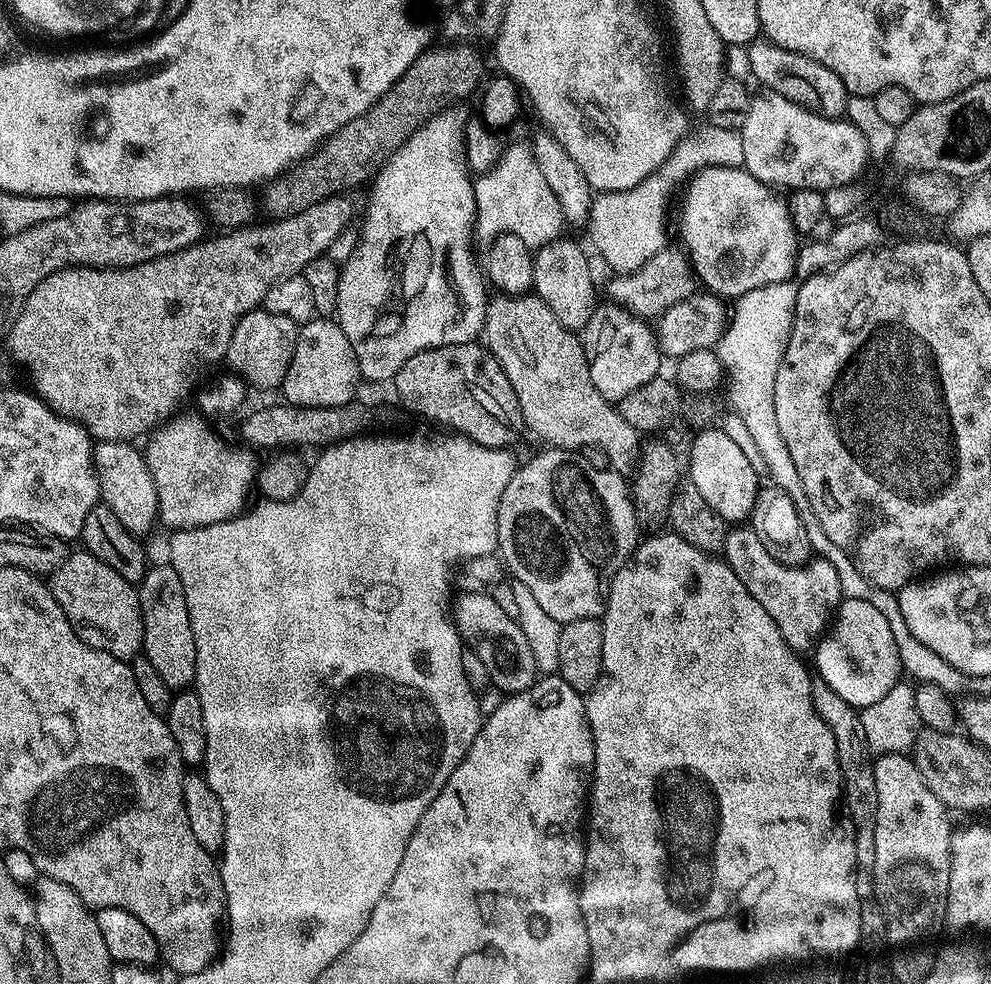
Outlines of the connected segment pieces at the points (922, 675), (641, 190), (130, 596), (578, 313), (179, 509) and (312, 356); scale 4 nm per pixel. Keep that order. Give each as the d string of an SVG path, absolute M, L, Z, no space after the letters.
M815 522L806 523L806 538L810 538L813 553L819 559L830 562L830 566L834 566L834 570L838 572L841 597L858 598L862 602L870 602L870 606L876 607L882 613L882 618L886 618L886 623L890 626L890 634L894 634L894 646L898 646L898 658L900 659L903 675L905 677L913 676L913 678L908 678L921 684L934 683L948 692L948 695L952 698L958 697L962 674L954 666L950 666L946 662L946 658L938 658L938 654L934 654L934 650L930 650L930 646L918 642L918 638L914 638L914 634L910 634L910 626L906 626L906 618L902 618L897 593L875 587L866 579L858 570L858 566L854 566L850 554L846 554L846 550L841 550L834 542L830 542L830 534L826 534L826 530L822 530L820 524Z
M705 123L704 128L693 127L676 143L676 148L665 158L659 171L653 172L638 186L617 192L601 192L592 201L592 209L588 215L586 231L592 235L592 244L596 252L609 264L613 273L628 276L638 270L658 250L666 247L664 240L664 219L668 216L668 199L672 196L672 187L681 180L687 181L697 170L702 168L739 168L743 165L742 138L737 130L722 130L722 126Z
M83 550L73 551L61 564L56 571L51 573L50 587L52 597L62 606L62 614L70 622L70 626L76 631L76 637L83 644L94 646L106 654L114 654L114 658L119 660L131 661L144 647L144 619L140 613L140 594L137 585L126 582L122 574L117 574L115 570L110 570L106 562L98 562L88 552Z
M561 238L552 240L546 246L534 252L535 295L539 296L550 310L554 310L554 318L562 322L571 332L579 333L590 322L590 314L596 309L596 284L592 281L592 268L588 265L588 256L572 240Z
M176 414L160 425L147 437L148 448L143 449L144 461L156 483L158 502L156 511L159 523L165 524L168 530L182 528L205 528L223 520L231 520L233 516L245 511L249 503L248 491L253 491L258 471L257 453L251 447L235 448L227 444L222 437L203 420L203 415L180 416Z
M313 318L297 331L294 354L282 385L283 399L299 408L310 406L342 406L353 403L356 383L361 383L360 367L350 346L350 338L342 334L332 318Z

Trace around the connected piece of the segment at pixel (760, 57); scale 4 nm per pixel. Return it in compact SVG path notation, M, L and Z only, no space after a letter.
M757 38L747 45L748 68L758 83L769 92L782 94L790 102L802 106L806 110L816 112L831 120L843 117L848 110L850 93L842 86L842 78L834 74L834 70L826 70L822 62L814 62L797 52L787 52L764 38Z

